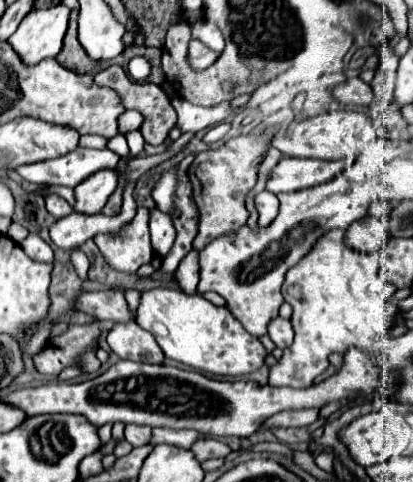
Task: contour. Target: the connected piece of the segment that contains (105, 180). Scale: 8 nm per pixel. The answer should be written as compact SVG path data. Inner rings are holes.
M102 170L102 172L88 176L84 182L80 182L74 188L74 194L76 194L74 212L78 212L78 214L80 212L82 214L100 214L106 200L114 192L116 184L118 184L118 178L116 178L114 170Z

